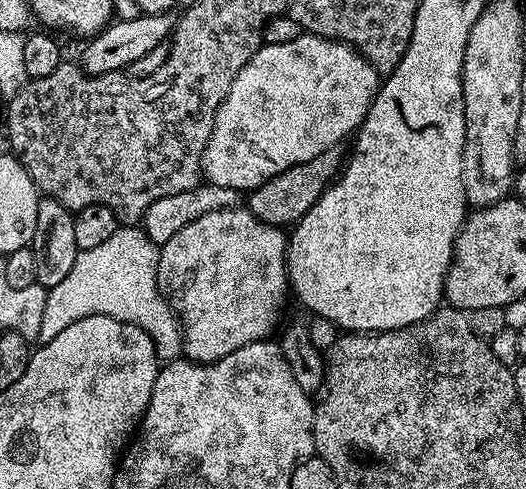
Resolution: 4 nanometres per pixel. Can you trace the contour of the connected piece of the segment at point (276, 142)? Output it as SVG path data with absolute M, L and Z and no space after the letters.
M302 32L301 36L291 39L291 43L262 44L254 57L241 68L239 75L235 75L235 83L231 83L231 91L227 91L227 99L223 99L223 103L217 109L213 120L213 130L207 139L205 154L201 156L204 180L210 185L252 191L263 183L267 183L267 179L271 179L299 163L307 163L307 159L315 159L315 155L319 155L323 151L340 146L342 144L340 141L345 136L348 138L350 135L356 134L371 107L371 103L377 98L378 88L379 74L373 68L373 64L357 52L352 45L347 45L344 41L333 41L330 37L317 37L313 33Z

